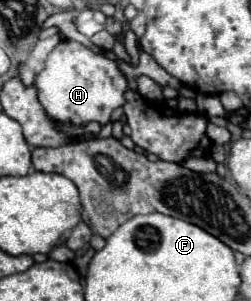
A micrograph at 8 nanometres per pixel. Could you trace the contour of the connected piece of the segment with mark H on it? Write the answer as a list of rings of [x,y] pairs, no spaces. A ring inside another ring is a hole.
[[[63,41],[49,53],[45,69],[35,77],[35,85],[39,89],[41,105],[57,121],[71,121],[73,125],[99,121],[105,125],[111,121],[113,109],[121,107],[125,101],[123,93],[127,89],[127,79],[117,63],[105,55],[93,53],[81,43]]]

